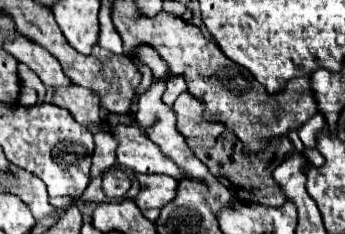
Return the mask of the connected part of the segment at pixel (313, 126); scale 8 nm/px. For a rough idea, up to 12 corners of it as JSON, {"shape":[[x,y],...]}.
{"shape":[[316,114],[298,136],[306,148],[316,148],[318,134],[324,130],[324,116]]}

